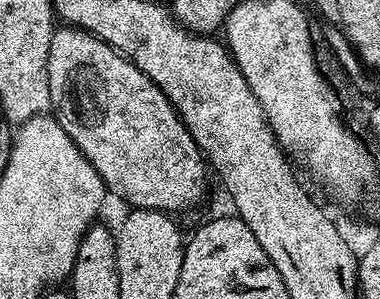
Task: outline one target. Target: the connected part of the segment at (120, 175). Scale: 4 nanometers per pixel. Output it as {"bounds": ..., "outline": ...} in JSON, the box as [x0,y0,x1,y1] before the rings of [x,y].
{"bounds":[46,25,208,212],"outline":[[[61,25],[53,29],[52,39],[50,40],[50,52],[48,53],[48,63],[46,64],[46,76],[50,80],[50,100],[52,101],[50,110],[56,122],[74,140],[74,144],[94,164],[98,176],[102,176],[107,193],[117,194],[124,202],[129,202],[129,207],[137,210],[162,210],[165,212],[177,212],[176,210],[188,210],[191,206],[196,206],[204,198],[204,189],[208,186],[208,174],[206,169],[206,159],[196,147],[196,141],[190,136],[190,132],[184,127],[180,120],[180,115],[172,106],[172,102],[160,91],[158,84],[150,80],[140,69],[128,58],[123,58],[113,46],[107,46],[101,38],[95,38],[93,34],[80,29],[78,26]]]}

